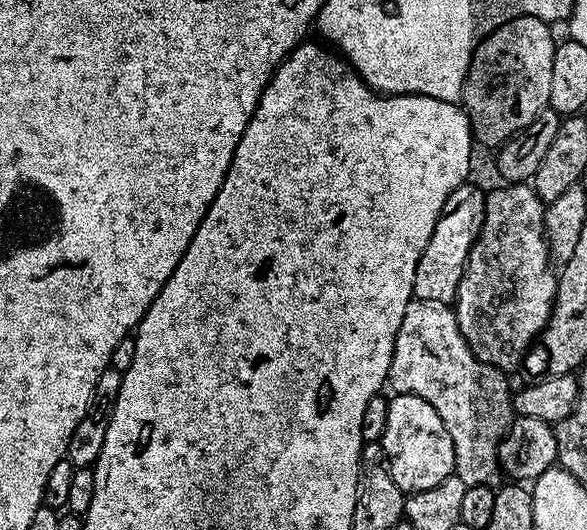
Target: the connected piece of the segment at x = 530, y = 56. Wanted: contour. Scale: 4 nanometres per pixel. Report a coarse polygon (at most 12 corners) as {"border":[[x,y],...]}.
{"border":[[519,16],[476,47],[462,107],[491,150],[548,107],[557,41]]}

